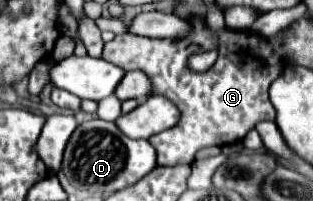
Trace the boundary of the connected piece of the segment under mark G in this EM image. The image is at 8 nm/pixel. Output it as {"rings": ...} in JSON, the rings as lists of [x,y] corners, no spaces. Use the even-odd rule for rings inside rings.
{"rings":[[[193,16],[189,22],[191,22],[193,32],[191,32],[189,36],[185,36],[185,38],[163,38],[163,40],[161,40],[161,38],[143,38],[143,36],[133,36],[133,34],[119,34],[119,36],[115,36],[115,40],[111,40],[111,42],[105,44],[105,48],[103,48],[103,56],[101,56],[103,60],[107,60],[107,62],[111,62],[111,64],[115,64],[115,66],[119,66],[119,68],[123,68],[125,72],[129,72],[129,70],[141,70],[141,72],[145,72],[145,74],[149,76],[149,80],[151,80],[151,92],[149,92],[149,96],[153,96],[153,94],[165,96],[165,98],[169,98],[171,102],[175,102],[175,106],[179,108],[179,112],[181,112],[181,120],[177,122],[177,126],[173,126],[171,130],[165,130],[165,132],[155,134],[155,136],[149,138],[151,146],[153,146],[155,152],[157,152],[157,166],[191,164],[191,162],[193,162],[193,156],[195,156],[195,152],[197,152],[199,148],[205,148],[205,146],[227,146],[227,144],[239,142],[239,140],[245,138],[245,134],[247,134],[251,128],[255,128],[257,122],[261,122],[261,120],[275,120],[275,108],[273,108],[273,104],[271,104],[271,100],[269,100],[269,86],[271,86],[273,80],[279,78],[279,74],[283,72],[283,66],[285,66],[285,64],[283,64],[283,58],[275,52],[273,42],[271,42],[269,38],[259,36],[259,34],[253,34],[253,32],[239,32],[239,30],[229,30],[229,28],[223,28],[223,30],[219,30],[219,32],[211,32],[203,16]],[[209,50],[217,50],[217,54],[219,54],[219,56],[217,56],[217,62],[215,62],[205,74],[193,74],[193,72],[187,68],[187,58],[189,58],[191,54]]]}

